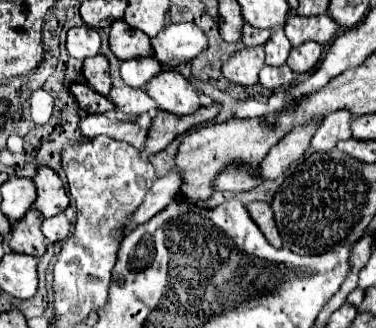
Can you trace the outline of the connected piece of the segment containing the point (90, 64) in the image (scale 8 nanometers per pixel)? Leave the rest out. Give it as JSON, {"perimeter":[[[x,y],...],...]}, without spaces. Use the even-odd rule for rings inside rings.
{"perimeter":[[[103,54],[91,56],[91,58],[83,60],[83,76],[85,76],[87,84],[89,84],[95,92],[99,92],[99,94],[103,94],[103,96],[109,94],[109,90],[111,90],[109,62],[107,62],[107,58],[105,58]]]}

